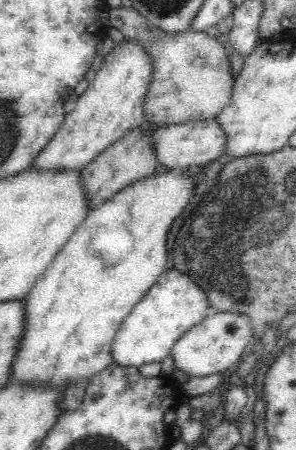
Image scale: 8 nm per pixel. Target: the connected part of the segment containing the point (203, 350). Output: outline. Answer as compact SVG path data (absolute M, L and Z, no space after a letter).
M214 312L189 328L173 345L169 356L174 361L174 369L189 377L204 377L212 374L229 374L241 364L242 352L256 336L251 321L243 313Z

